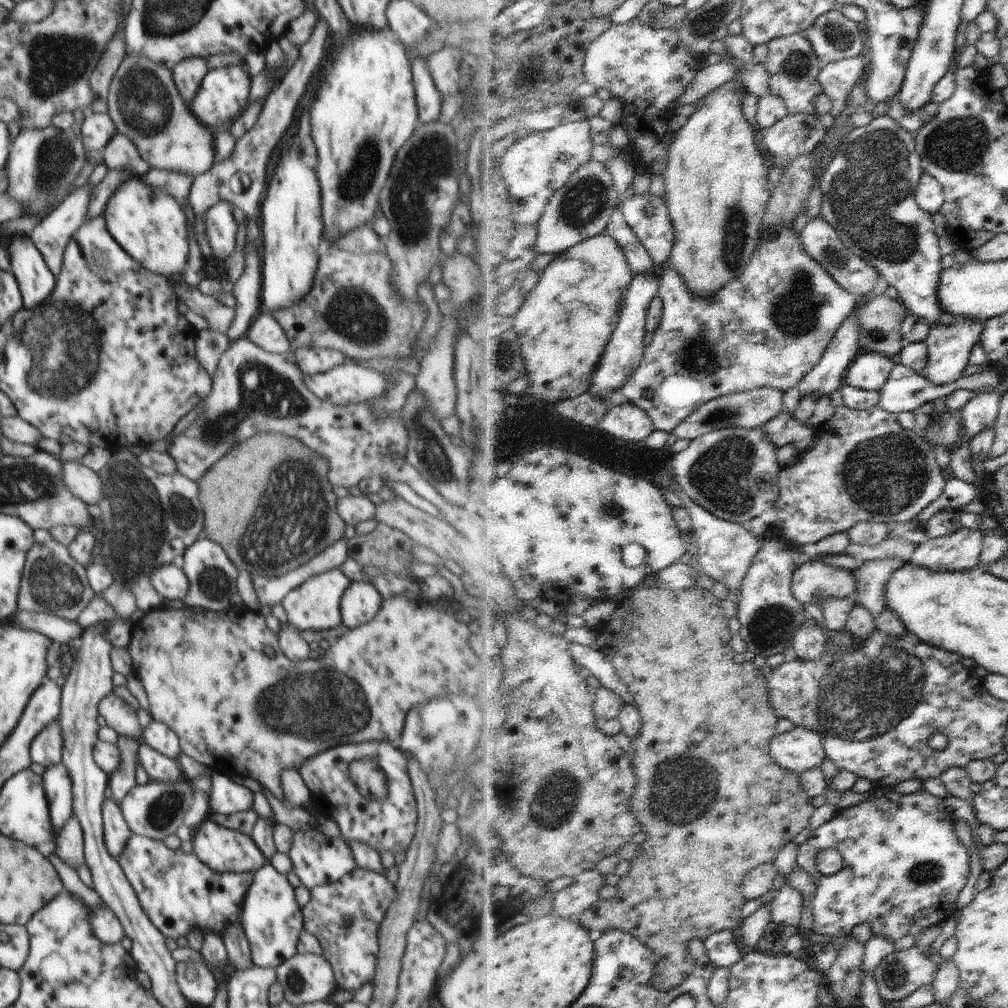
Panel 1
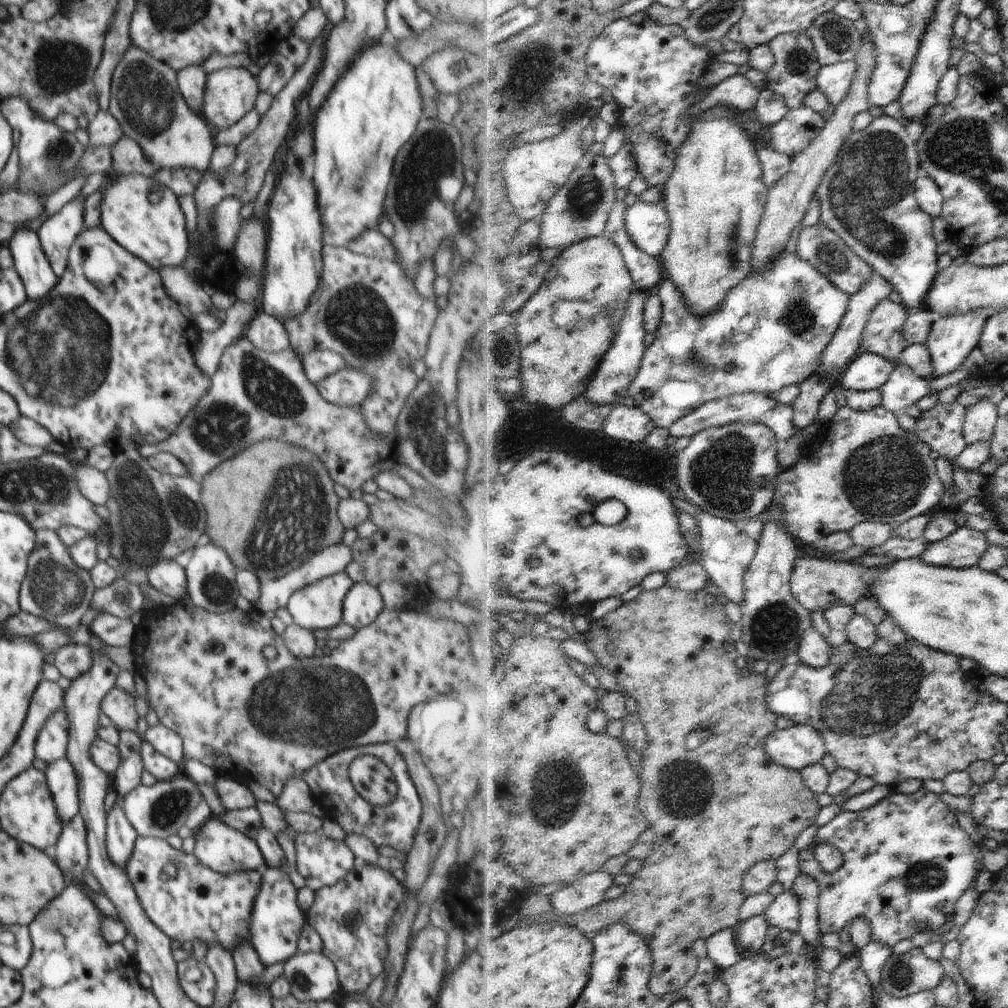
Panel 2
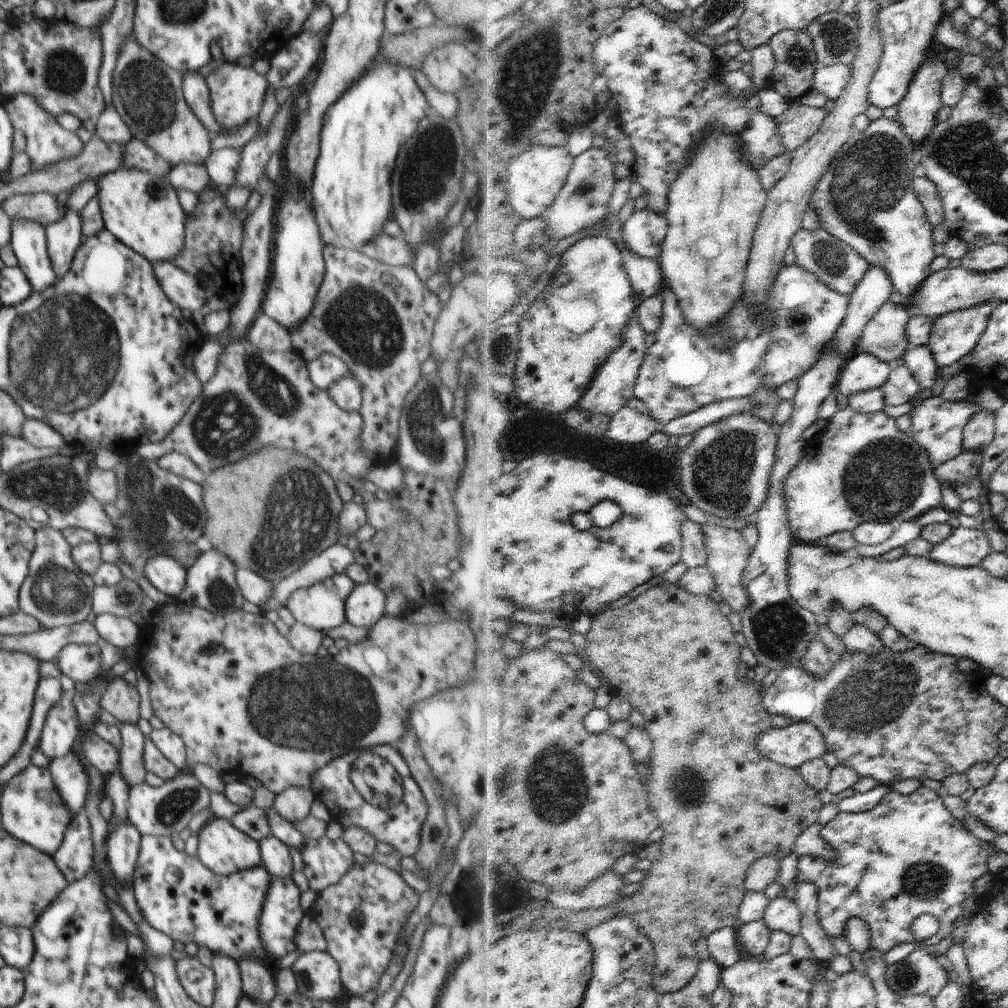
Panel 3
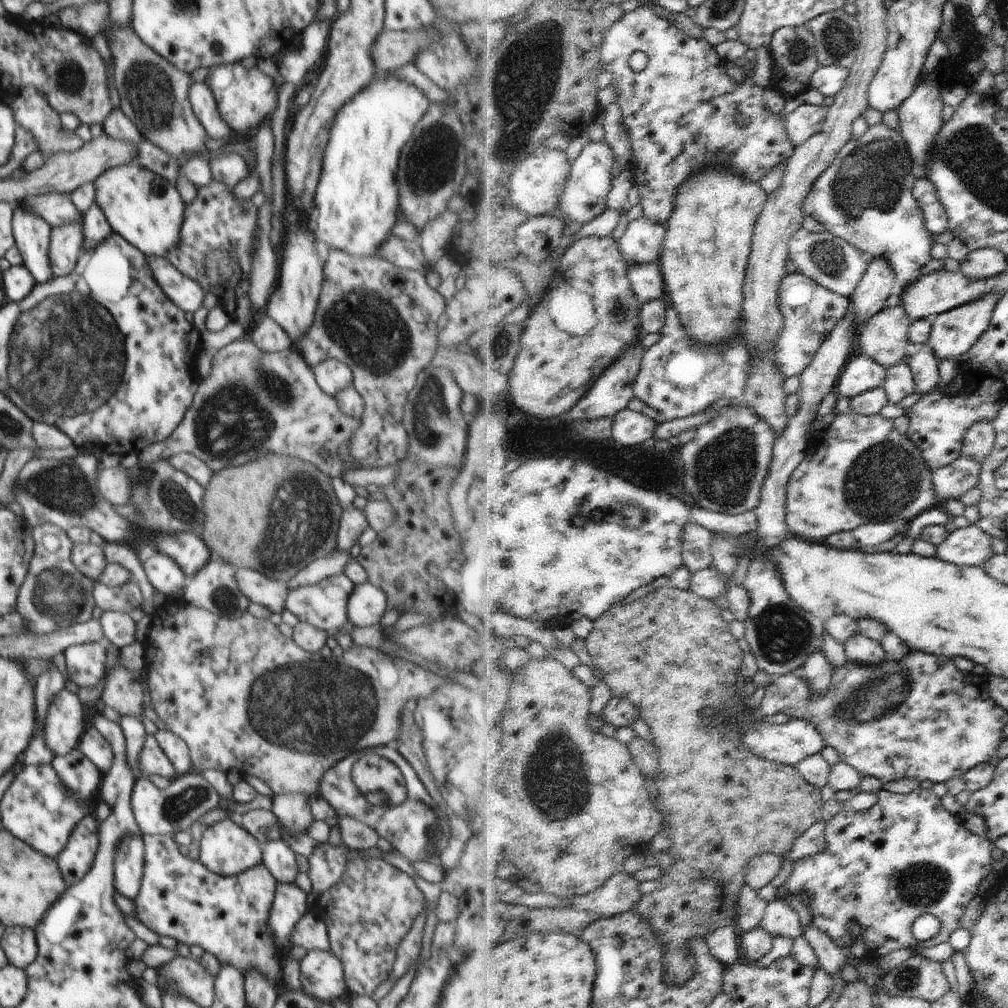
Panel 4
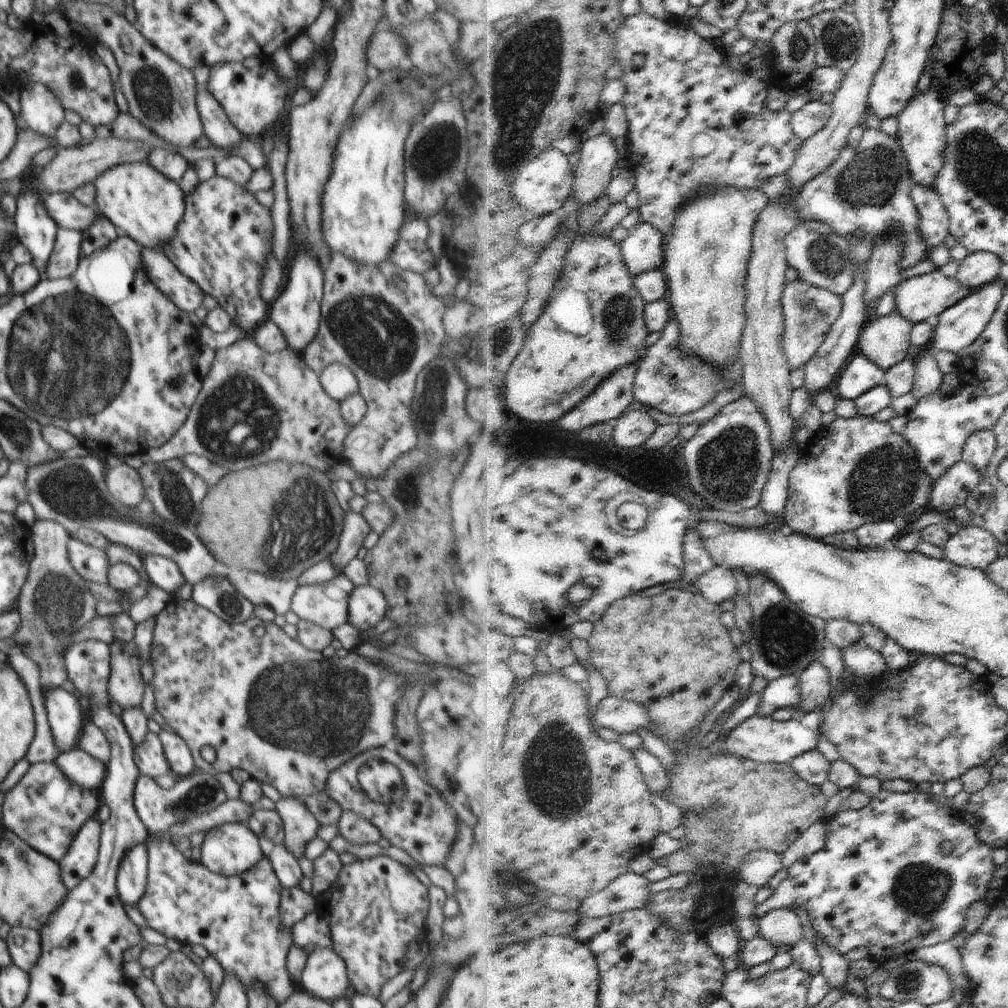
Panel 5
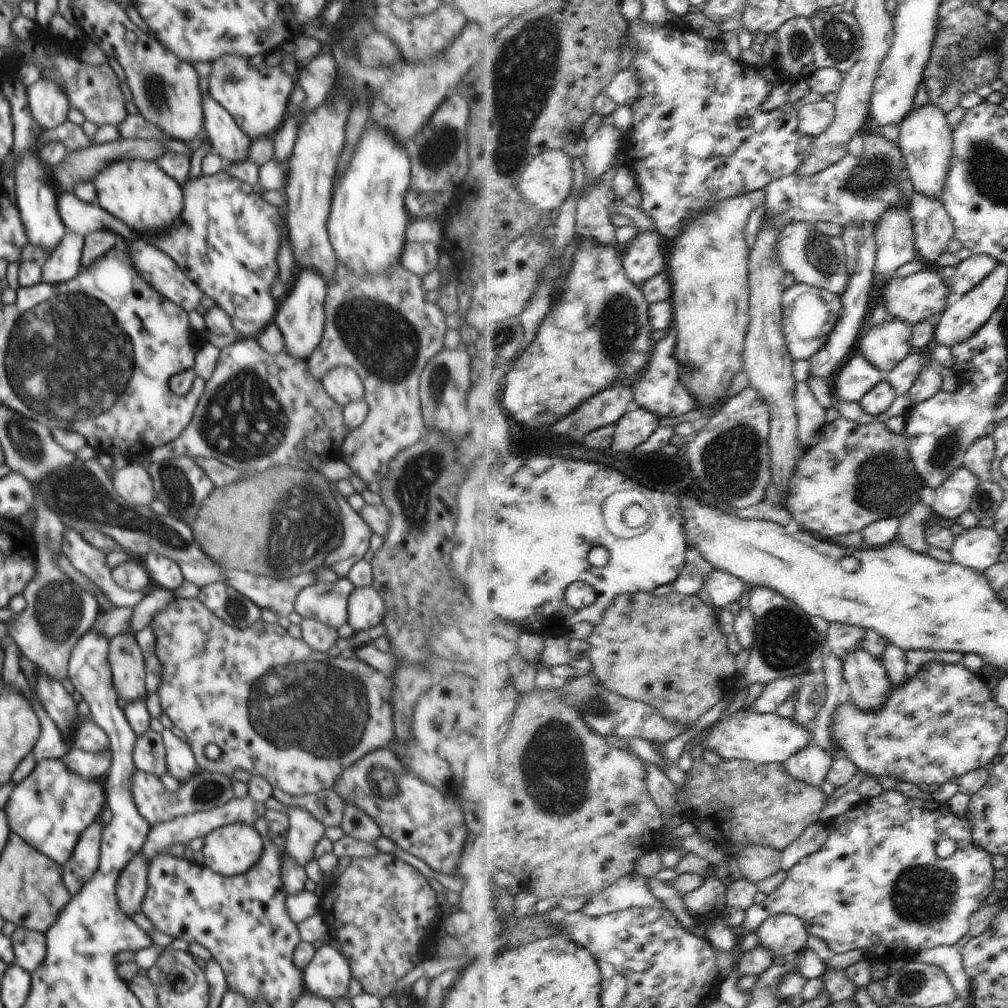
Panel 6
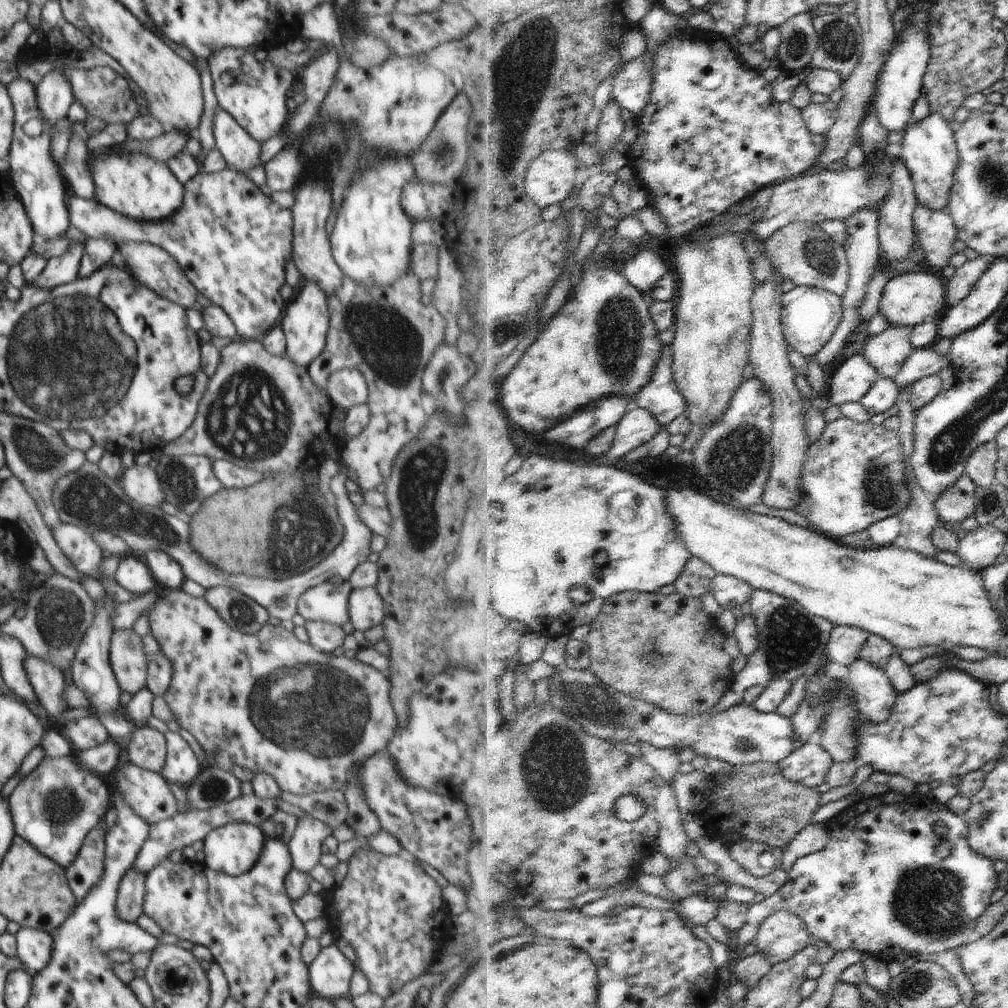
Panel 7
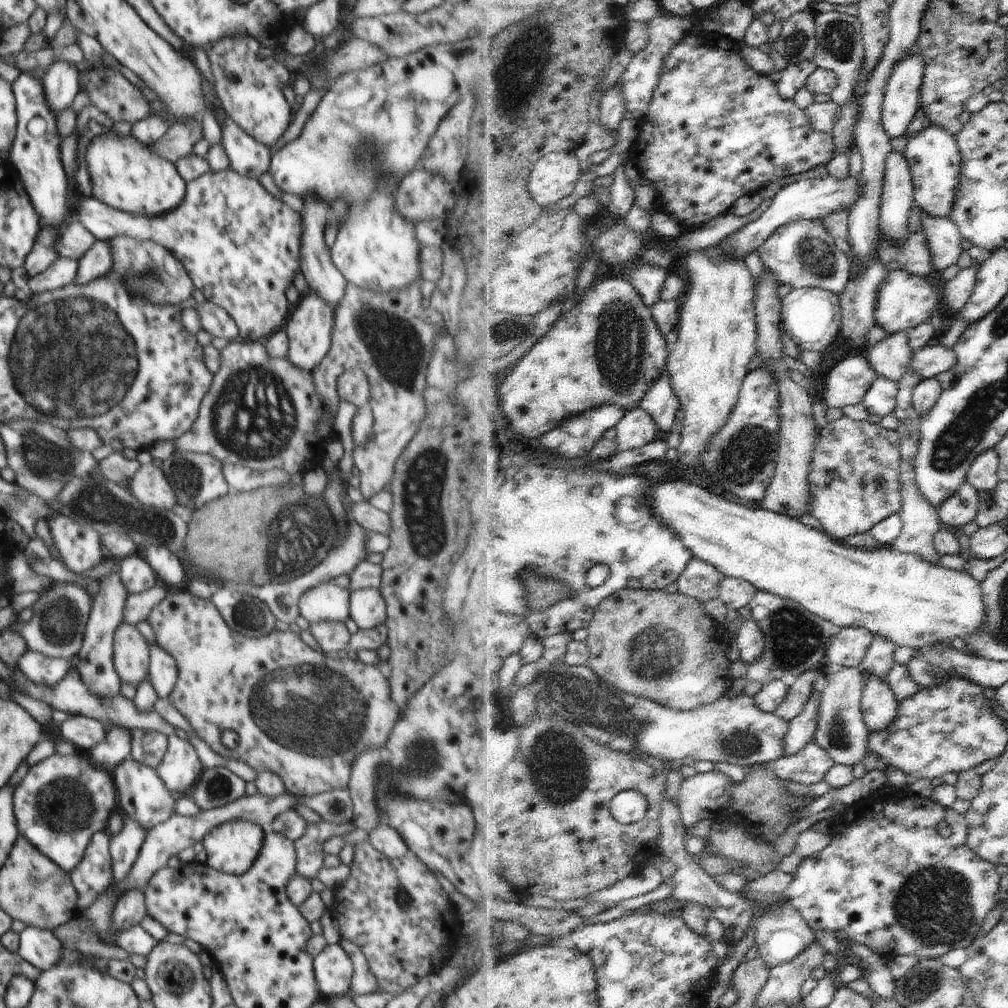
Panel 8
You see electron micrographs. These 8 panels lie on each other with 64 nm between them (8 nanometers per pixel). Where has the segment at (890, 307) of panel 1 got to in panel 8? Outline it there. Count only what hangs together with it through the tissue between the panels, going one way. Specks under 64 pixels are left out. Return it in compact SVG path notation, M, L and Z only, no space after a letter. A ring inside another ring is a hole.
M911 330L889 335L876 346L867 347L868 360L878 374L900 382L911 371L916 351L911 344Z

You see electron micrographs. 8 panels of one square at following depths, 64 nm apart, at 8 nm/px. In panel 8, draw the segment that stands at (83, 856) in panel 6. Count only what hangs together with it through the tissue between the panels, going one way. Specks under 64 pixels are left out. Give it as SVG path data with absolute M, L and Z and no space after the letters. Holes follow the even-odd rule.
M108 832L94 833L81 863L69 874L78 893L77 908L80 912L90 908L113 884L110 840Z

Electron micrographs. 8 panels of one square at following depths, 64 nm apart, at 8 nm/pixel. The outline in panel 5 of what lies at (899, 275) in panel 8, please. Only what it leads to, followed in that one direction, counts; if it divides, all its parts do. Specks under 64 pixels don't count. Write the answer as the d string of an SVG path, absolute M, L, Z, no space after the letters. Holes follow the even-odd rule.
M937 268L901 282L894 288L894 312L897 310L902 316L918 324L928 316L939 316L975 290L963 287L956 276L946 277Z

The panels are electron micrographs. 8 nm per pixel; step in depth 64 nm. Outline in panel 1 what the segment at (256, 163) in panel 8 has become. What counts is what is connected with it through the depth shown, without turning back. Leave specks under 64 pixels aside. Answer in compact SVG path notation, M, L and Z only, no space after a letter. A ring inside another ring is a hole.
M188 56L182 62L178 62L171 71L174 84L185 101L186 105L194 100L202 78L208 72L206 60L198 56Z

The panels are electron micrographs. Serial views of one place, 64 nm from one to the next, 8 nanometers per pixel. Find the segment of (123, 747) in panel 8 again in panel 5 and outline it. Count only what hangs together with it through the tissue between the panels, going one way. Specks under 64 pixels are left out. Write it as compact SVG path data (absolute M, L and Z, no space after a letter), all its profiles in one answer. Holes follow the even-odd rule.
M78 746L60 753L54 762L69 779L85 789L100 788L105 777L105 764Z

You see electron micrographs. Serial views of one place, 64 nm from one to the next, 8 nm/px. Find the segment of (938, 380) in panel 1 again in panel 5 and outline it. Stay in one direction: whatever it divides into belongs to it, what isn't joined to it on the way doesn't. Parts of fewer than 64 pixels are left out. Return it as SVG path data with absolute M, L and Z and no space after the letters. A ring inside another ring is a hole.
M998 276L993 282L981 285L979 289L972 291L954 306L947 308L942 314L939 314L939 322L933 327L929 347L931 351L933 353L950 351L957 354L961 348L969 347L981 335L986 326L988 326L998 303L1002 300L1002 295L1006 287L1007 282Z

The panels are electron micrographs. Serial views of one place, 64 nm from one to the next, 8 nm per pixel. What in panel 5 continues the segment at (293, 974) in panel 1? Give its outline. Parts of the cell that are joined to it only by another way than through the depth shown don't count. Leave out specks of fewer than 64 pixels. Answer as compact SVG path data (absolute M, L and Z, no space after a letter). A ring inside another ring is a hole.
M316 947L307 958L306 966L301 974L299 989L310 993L312 996L333 1002L336 999L346 997L349 983L345 960L338 956L333 947Z

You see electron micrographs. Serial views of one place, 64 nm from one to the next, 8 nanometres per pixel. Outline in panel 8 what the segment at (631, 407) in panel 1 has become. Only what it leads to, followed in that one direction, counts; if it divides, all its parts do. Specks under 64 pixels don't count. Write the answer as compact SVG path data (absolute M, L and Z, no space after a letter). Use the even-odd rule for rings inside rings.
M644 407L628 412L617 426L619 452L648 446L663 435L661 425Z

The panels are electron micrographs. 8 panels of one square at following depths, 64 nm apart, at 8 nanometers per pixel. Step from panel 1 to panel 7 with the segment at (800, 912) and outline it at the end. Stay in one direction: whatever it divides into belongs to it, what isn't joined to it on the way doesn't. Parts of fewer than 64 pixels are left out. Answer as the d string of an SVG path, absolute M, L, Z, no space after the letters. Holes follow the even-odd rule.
M784 909L770 915L757 934L756 942L773 965L792 960L813 944L816 937L809 924L794 911Z

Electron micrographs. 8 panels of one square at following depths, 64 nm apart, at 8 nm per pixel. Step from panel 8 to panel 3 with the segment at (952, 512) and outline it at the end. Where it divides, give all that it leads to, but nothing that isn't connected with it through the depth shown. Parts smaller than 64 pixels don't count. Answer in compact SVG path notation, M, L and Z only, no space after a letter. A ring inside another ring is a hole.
M964 450L961 455L956 456L953 460L935 468L934 476L936 480L940 480L942 490L944 490L944 482L948 482L952 488L956 489L958 486L966 484L970 478L979 476L984 453Z

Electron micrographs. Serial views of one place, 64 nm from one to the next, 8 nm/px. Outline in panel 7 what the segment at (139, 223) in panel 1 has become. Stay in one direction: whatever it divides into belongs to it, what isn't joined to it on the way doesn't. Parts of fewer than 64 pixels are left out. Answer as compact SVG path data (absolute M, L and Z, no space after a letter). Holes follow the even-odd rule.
M107 149L90 152L94 156L90 168L95 186L95 199L112 210L143 221L170 219L182 206L184 185L162 161L144 153L121 153Z

